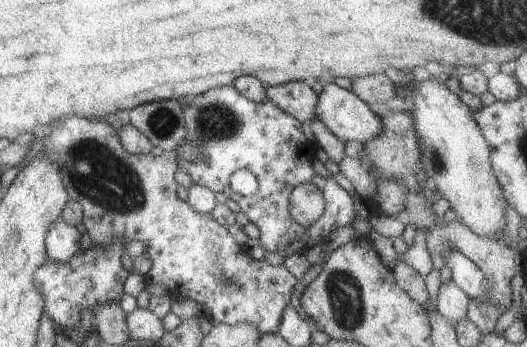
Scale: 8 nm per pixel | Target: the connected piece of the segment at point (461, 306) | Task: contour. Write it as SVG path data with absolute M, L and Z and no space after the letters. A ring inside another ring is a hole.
M452 279L439 284L436 296L435 307L449 323L457 323L466 316L469 298L459 286L454 284Z

